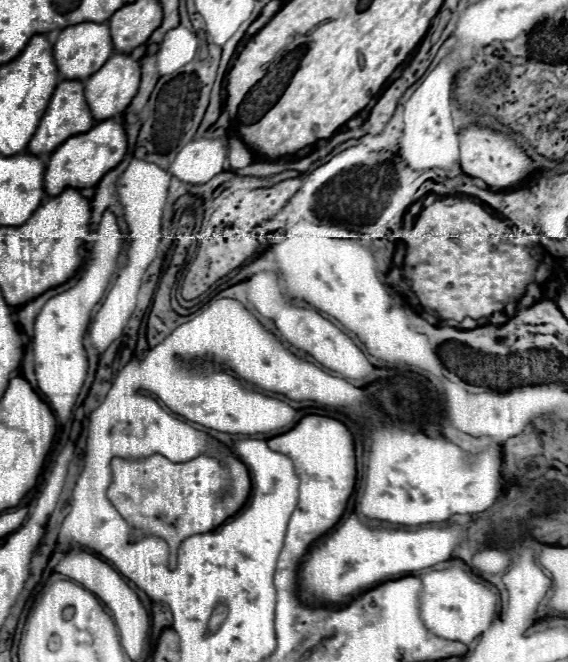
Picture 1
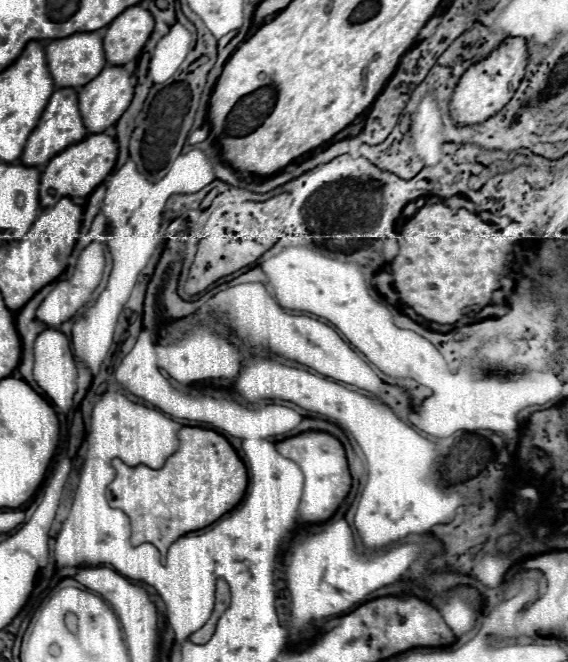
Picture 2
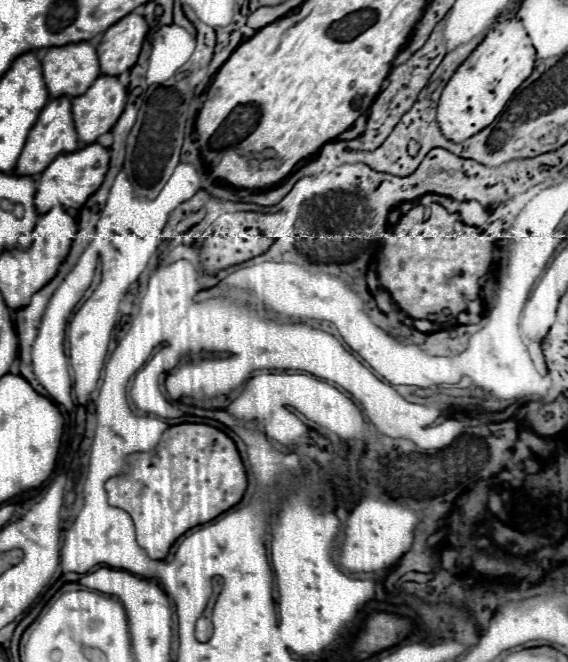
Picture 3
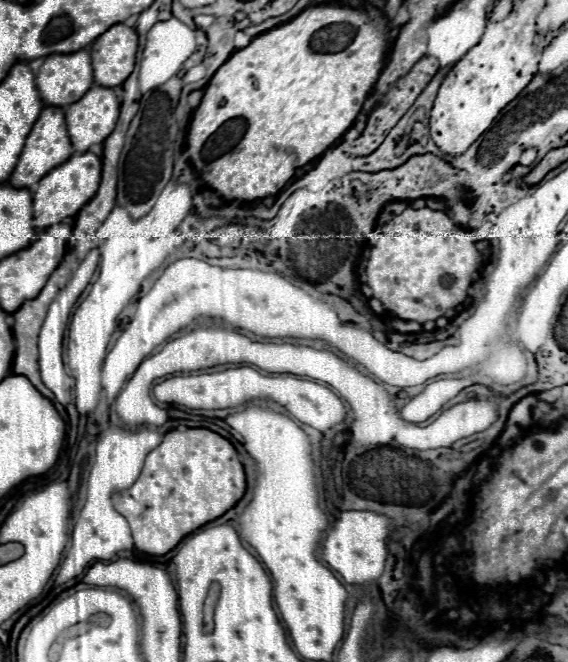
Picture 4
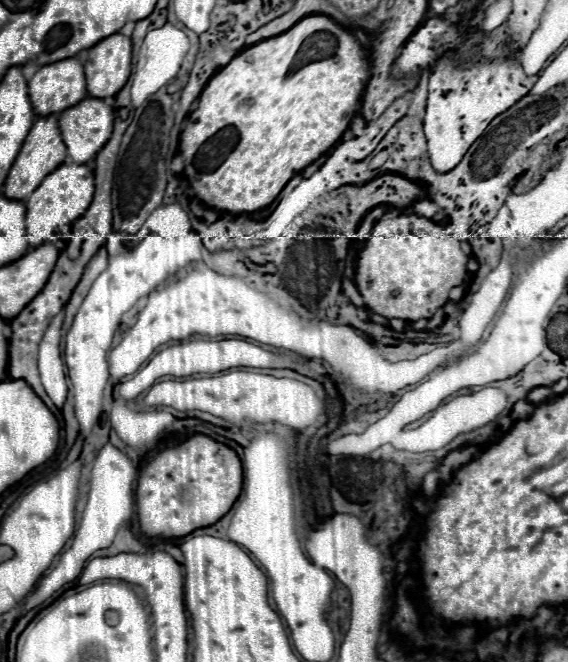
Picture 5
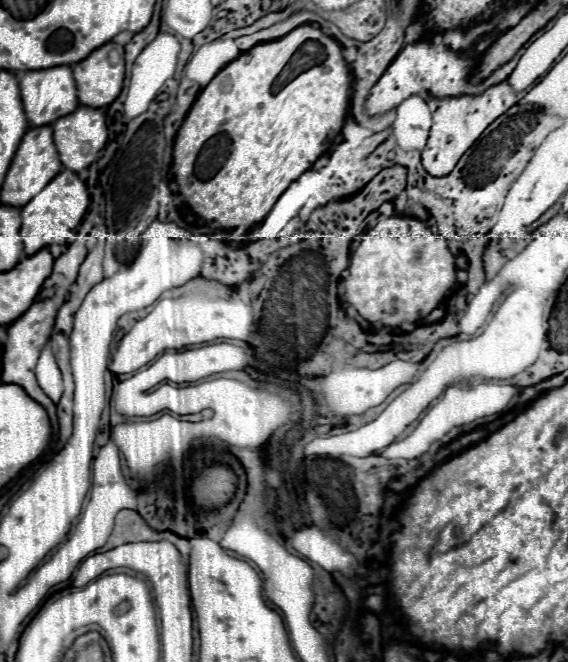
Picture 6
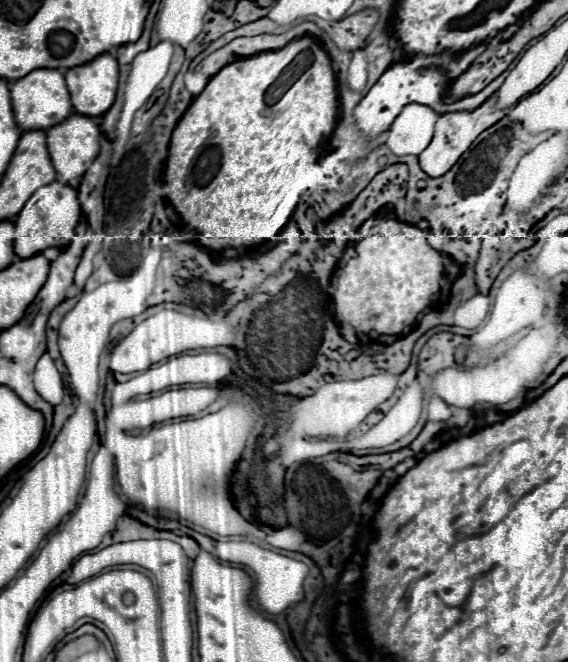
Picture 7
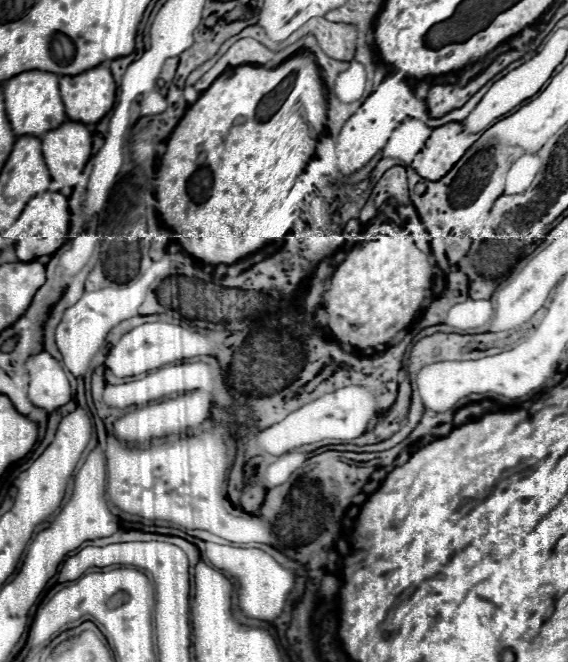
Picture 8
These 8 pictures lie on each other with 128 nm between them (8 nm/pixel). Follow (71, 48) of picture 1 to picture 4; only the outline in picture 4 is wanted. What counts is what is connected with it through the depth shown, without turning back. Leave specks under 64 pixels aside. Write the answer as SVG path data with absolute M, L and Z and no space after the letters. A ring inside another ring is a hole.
M86 50L48 56L36 76L36 88L46 106L68 106L72 102L78 102L92 88L92 84L94 84L92 64L90 64L90 54Z

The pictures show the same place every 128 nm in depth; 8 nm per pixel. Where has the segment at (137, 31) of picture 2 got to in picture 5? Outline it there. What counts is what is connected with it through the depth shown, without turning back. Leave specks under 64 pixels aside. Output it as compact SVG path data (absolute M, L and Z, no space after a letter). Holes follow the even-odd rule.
M112 34L84 52L84 78L90 98L116 96L128 76L132 62L132 40L122 34Z

